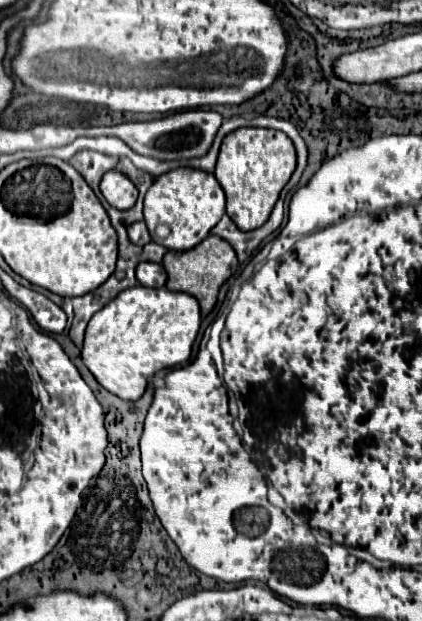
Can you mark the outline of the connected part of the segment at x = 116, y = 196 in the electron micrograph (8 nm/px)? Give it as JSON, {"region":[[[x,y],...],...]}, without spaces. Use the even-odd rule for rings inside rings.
{"region":[[[107,171],[101,179],[101,193],[115,209],[129,209],[137,201],[135,185],[119,171]]]}

